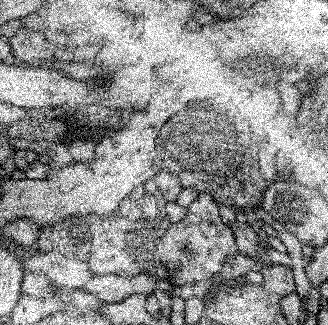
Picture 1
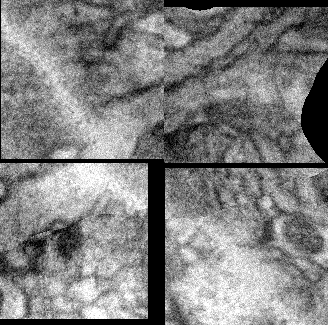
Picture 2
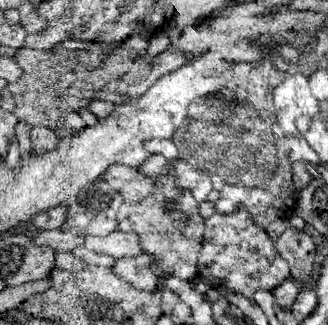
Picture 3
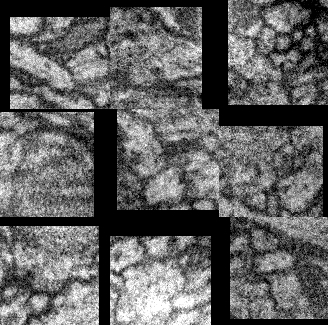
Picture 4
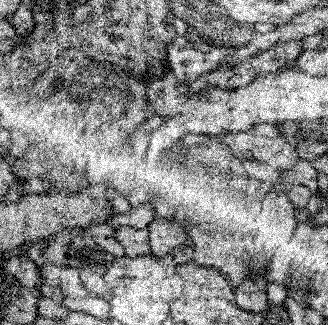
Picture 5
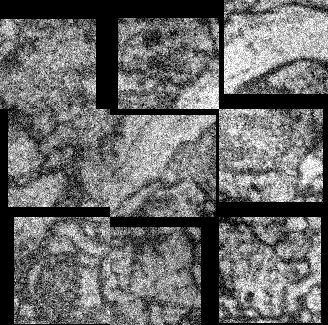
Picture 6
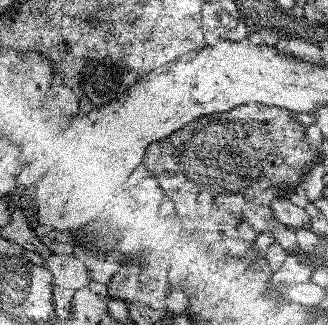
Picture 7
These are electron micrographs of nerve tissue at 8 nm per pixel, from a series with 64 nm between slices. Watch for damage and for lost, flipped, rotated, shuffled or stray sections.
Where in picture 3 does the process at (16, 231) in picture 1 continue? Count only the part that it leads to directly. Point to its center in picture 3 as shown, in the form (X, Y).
(47, 221)

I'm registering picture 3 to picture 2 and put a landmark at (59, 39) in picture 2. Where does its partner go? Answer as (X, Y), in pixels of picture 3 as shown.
(123, 11)

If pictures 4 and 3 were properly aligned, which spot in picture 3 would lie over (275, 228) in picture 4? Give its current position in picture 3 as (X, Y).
(40, 210)

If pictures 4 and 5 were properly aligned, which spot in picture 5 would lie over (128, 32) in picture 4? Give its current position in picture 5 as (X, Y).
(122, 9)

